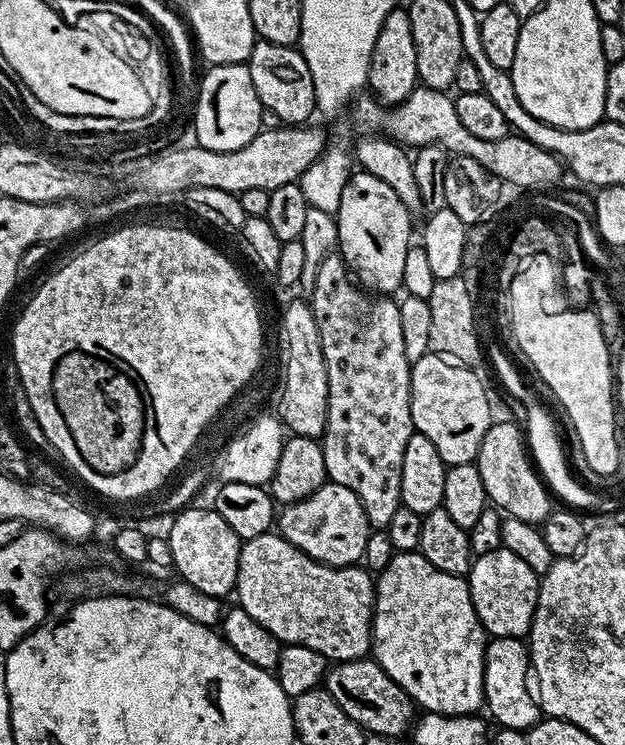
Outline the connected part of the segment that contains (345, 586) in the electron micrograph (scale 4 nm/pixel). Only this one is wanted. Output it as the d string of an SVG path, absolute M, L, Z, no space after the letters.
M273 530L266 534L258 534L258 538L250 538L241 543L240 553L238 554L238 578L236 579L234 596L240 599L237 600L239 607L244 608L246 614L250 614L250 618L254 618L254 622L266 626L266 630L270 630L270 634L274 634L277 640L284 644L310 646L310 650L318 650L318 654L322 654L329 662L362 660L369 655L372 646L372 613L376 602L376 590L373 573L367 567L349 566L346 568L332 568L329 564L323 564L314 558L310 558L302 550L295 548L285 536L280 535L279 531Z

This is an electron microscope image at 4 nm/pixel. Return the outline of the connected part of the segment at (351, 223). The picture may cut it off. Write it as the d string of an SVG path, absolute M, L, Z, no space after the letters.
M363 170L353 171L342 190L340 208L334 217L338 254L344 259L353 277L373 293L399 293L402 288L402 270L406 267L406 254L413 243L413 217L394 190L374 174Z

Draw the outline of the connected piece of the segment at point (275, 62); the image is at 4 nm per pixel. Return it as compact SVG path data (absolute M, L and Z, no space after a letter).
M257 39L246 63L250 82L254 82L261 105L273 109L288 126L304 126L311 121L308 119L316 112L314 78L310 78L310 66L306 66L306 58L299 47L278 46L274 42Z

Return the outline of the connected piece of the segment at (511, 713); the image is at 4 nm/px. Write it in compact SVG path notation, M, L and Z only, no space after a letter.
M494 636L484 649L484 704L500 728L526 729L541 719L537 697L530 687L528 645L519 636Z

